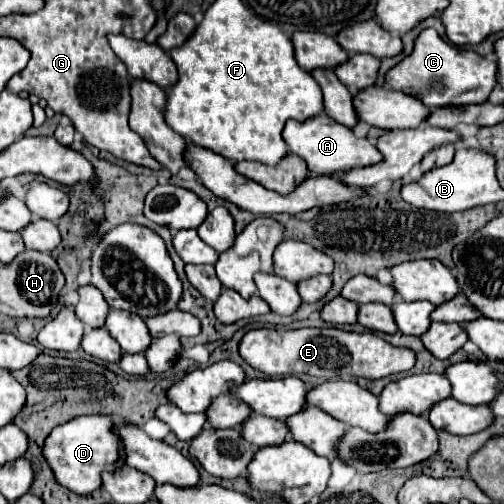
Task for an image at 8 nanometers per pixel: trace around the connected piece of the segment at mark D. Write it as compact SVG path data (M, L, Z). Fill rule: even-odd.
M84 415L54 427L42 445L42 455L48 461L56 481L80 495L92 493L100 487L102 471L124 465L120 439L112 433L112 419L108 415Z

